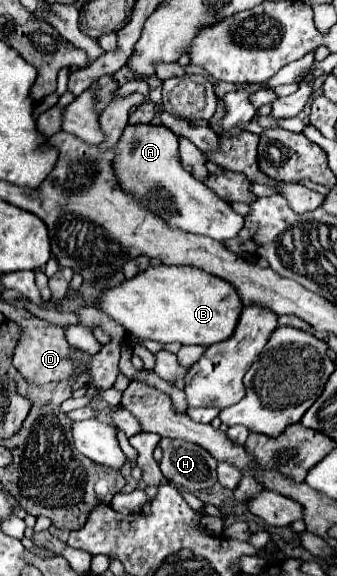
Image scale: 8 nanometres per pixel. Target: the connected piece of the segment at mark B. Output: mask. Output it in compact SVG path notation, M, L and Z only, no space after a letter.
M150 265L148 269L140 271L134 279L126 279L116 287L104 289L96 299L96 307L138 339L152 339L160 343L178 341L182 345L202 345L202 347L228 339L242 311L238 293L234 291L234 287L230 287L230 283L194 267L168 267L168 265L158 265L158 267Z

